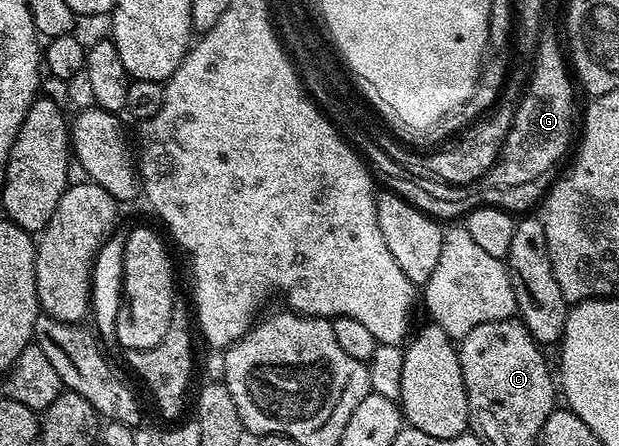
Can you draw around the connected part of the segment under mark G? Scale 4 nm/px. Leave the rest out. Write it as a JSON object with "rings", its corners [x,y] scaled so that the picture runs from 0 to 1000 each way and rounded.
{"rings":[[[892,38],[882,40],[879,49],[876,49],[874,87],[868,94],[864,121],[868,121],[868,135],[864,135],[861,141],[861,170],[858,170],[855,177],[855,197],[850,200],[848,215],[843,217],[842,231],[838,222],[838,229],[834,233],[829,251],[829,278],[819,298],[816,321],[809,330],[809,350],[806,350],[803,357],[803,368],[792,379],[796,386],[796,410],[803,413],[805,419],[837,419],[838,415],[851,415],[851,406],[864,406],[864,397],[871,397],[872,392],[887,392],[889,386],[892,386],[892,374],[911,352],[913,336],[916,336],[919,330],[919,318],[922,318],[924,312],[927,318],[929,312],[929,294],[926,303],[926,191],[929,195],[929,186],[922,175],[921,152],[916,148],[916,123],[910,112],[908,81],[900,81],[900,52],[892,43]]]}

